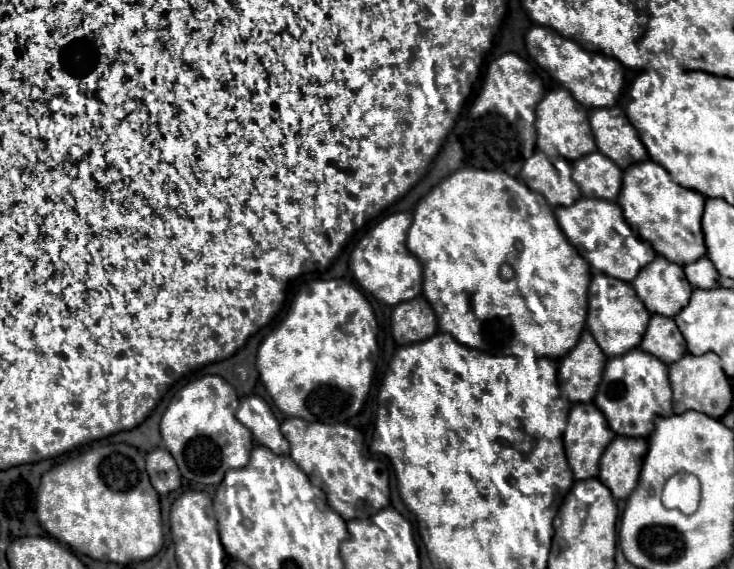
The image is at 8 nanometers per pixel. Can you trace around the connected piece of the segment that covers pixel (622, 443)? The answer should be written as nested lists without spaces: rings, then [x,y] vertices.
[[[617,436],[605,450],[599,462],[599,480],[611,488],[615,498],[627,498],[643,466],[647,454],[647,438]]]

